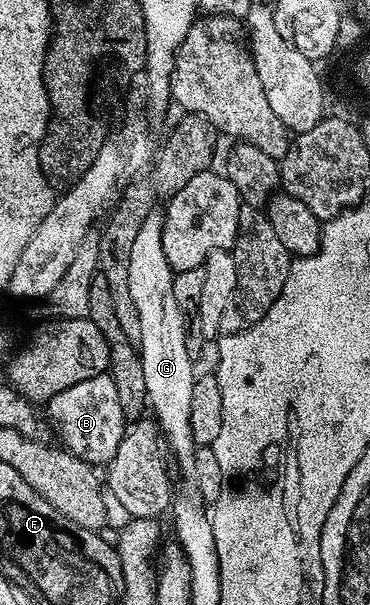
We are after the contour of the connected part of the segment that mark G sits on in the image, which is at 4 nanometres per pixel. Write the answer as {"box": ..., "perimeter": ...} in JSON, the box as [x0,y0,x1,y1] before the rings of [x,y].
{"box":[128,210,198,459],"perimeter":[[[153,210],[148,213],[136,239],[132,245],[131,256],[128,259],[128,289],[131,300],[135,302],[136,328],[140,330],[138,347],[141,351],[143,362],[143,389],[146,390],[150,404],[156,414],[155,419],[159,429],[168,433],[169,451],[173,459],[180,456],[180,452],[196,452],[198,447],[193,438],[192,410],[193,386],[196,384],[197,375],[194,374],[195,363],[186,351],[187,321],[177,299],[174,297],[173,278],[175,271],[169,266],[164,252],[164,215],[161,211]]]}

